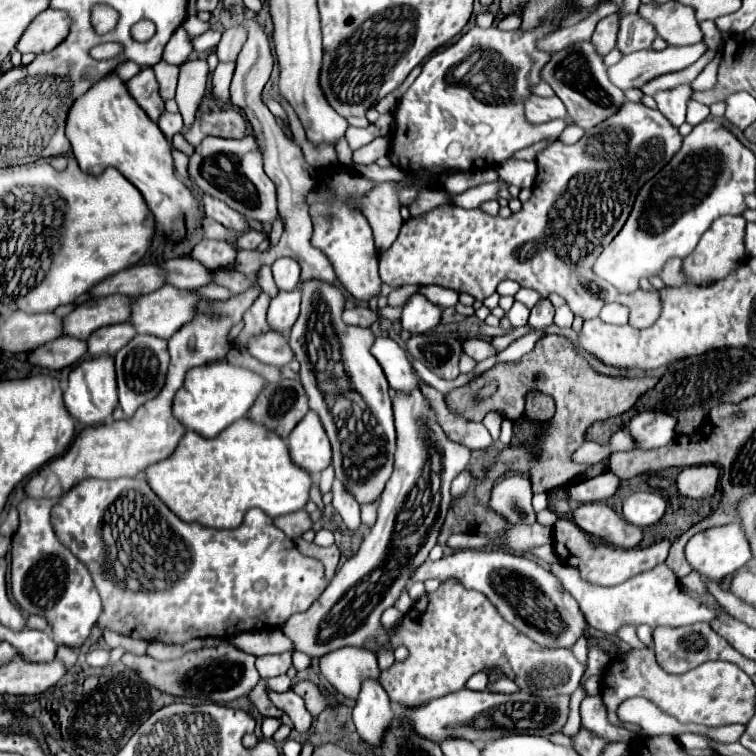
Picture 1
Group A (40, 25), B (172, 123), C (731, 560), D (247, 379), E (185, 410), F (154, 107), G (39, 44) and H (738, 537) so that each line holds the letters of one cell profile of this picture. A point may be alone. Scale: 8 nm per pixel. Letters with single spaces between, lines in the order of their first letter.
A G
B
C H
D E
F

